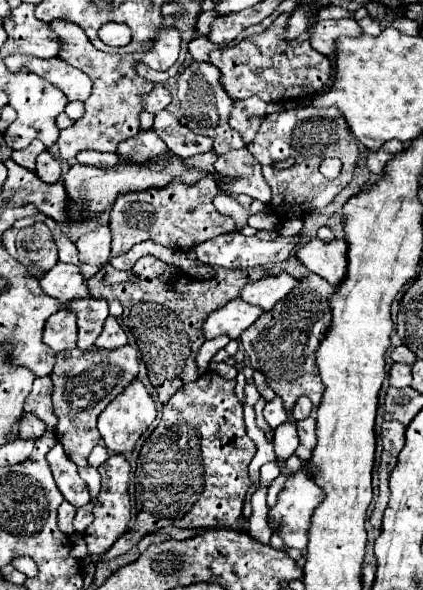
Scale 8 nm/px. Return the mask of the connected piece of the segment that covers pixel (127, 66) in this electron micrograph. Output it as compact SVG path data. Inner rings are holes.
M54 19L50 23L50 29L58 35L60 51L58 59L70 63L72 67L78 67L86 75L92 77L92 95L88 101L84 101L86 111L84 115L74 121L72 127L60 131L57 146L63 160L75 158L80 151L96 149L96 151L116 151L118 143L124 139L134 137L140 131L140 113L144 111L142 97L154 89L154 83L138 77L134 73L134 63L144 61L144 53L130 53L130 55L112 55L98 51L90 39L86 37L84 29L72 21Z

